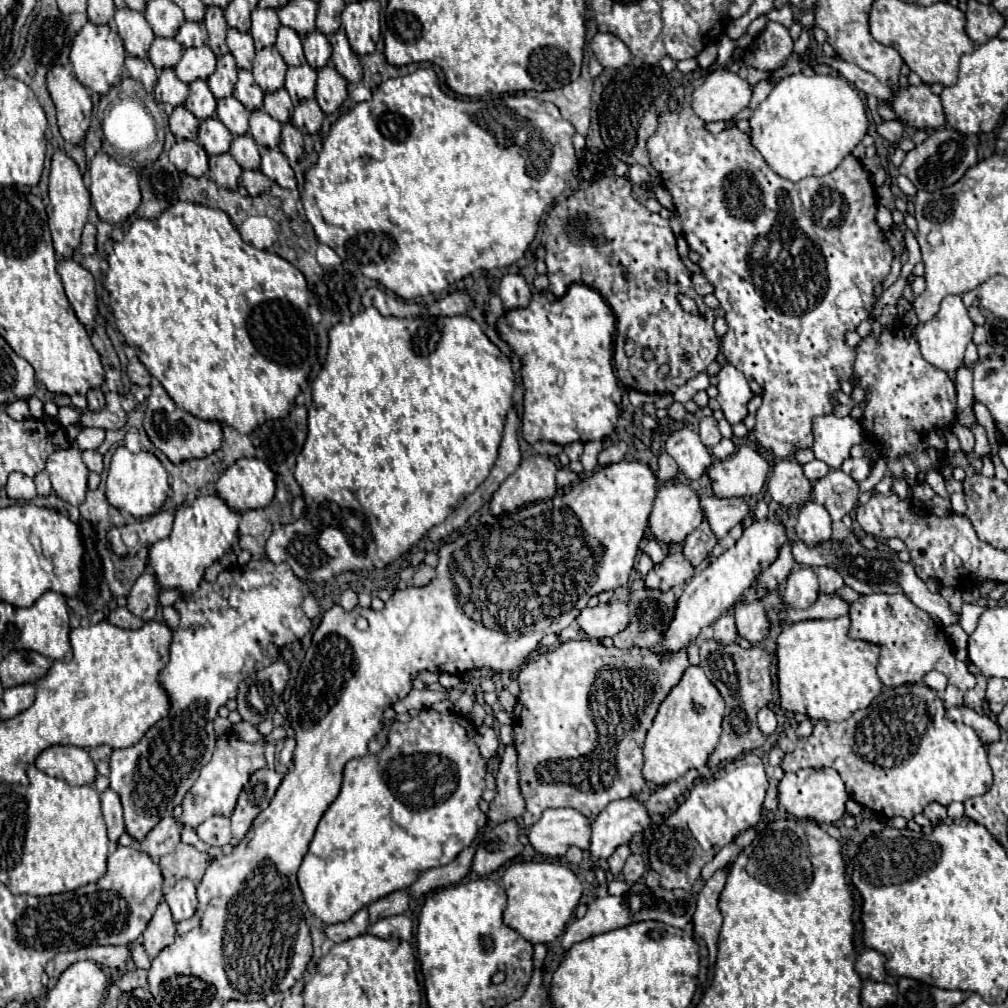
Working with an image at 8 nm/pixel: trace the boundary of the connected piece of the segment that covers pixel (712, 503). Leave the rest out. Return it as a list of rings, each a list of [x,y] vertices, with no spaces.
[[[707,495],[701,499],[701,509],[717,539],[721,539],[731,527],[743,523],[749,517],[749,503],[741,497],[717,499],[713,495]]]

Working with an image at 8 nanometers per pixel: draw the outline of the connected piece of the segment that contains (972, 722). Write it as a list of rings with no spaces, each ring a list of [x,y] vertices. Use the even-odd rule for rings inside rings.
[[[951,707],[947,709],[947,719],[965,723],[978,731],[984,745],[989,745],[999,739],[999,725],[992,721],[986,714],[980,715],[969,707]]]

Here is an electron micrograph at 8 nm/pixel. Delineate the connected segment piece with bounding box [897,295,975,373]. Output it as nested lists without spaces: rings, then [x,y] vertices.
[[[947,295],[943,301],[941,301],[941,309],[939,313],[927,321],[927,323],[921,323],[913,311],[913,307],[909,307],[909,301],[905,297],[899,299],[897,303],[897,309],[899,309],[899,317],[905,325],[911,325],[913,327],[913,335],[921,347],[921,355],[937,369],[943,369],[947,373],[955,373],[961,365],[963,365],[963,353],[965,353],[965,347],[971,343],[971,335],[973,335],[973,329],[975,329],[975,323],[971,321],[969,313],[967,313],[967,307],[963,305],[961,297],[959,295]]]

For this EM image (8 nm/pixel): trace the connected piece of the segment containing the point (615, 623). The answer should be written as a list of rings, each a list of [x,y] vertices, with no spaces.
[[[611,601],[607,605],[597,605],[593,609],[583,609],[577,617],[579,627],[595,639],[613,637],[627,627],[631,621],[631,609],[623,601]]]

